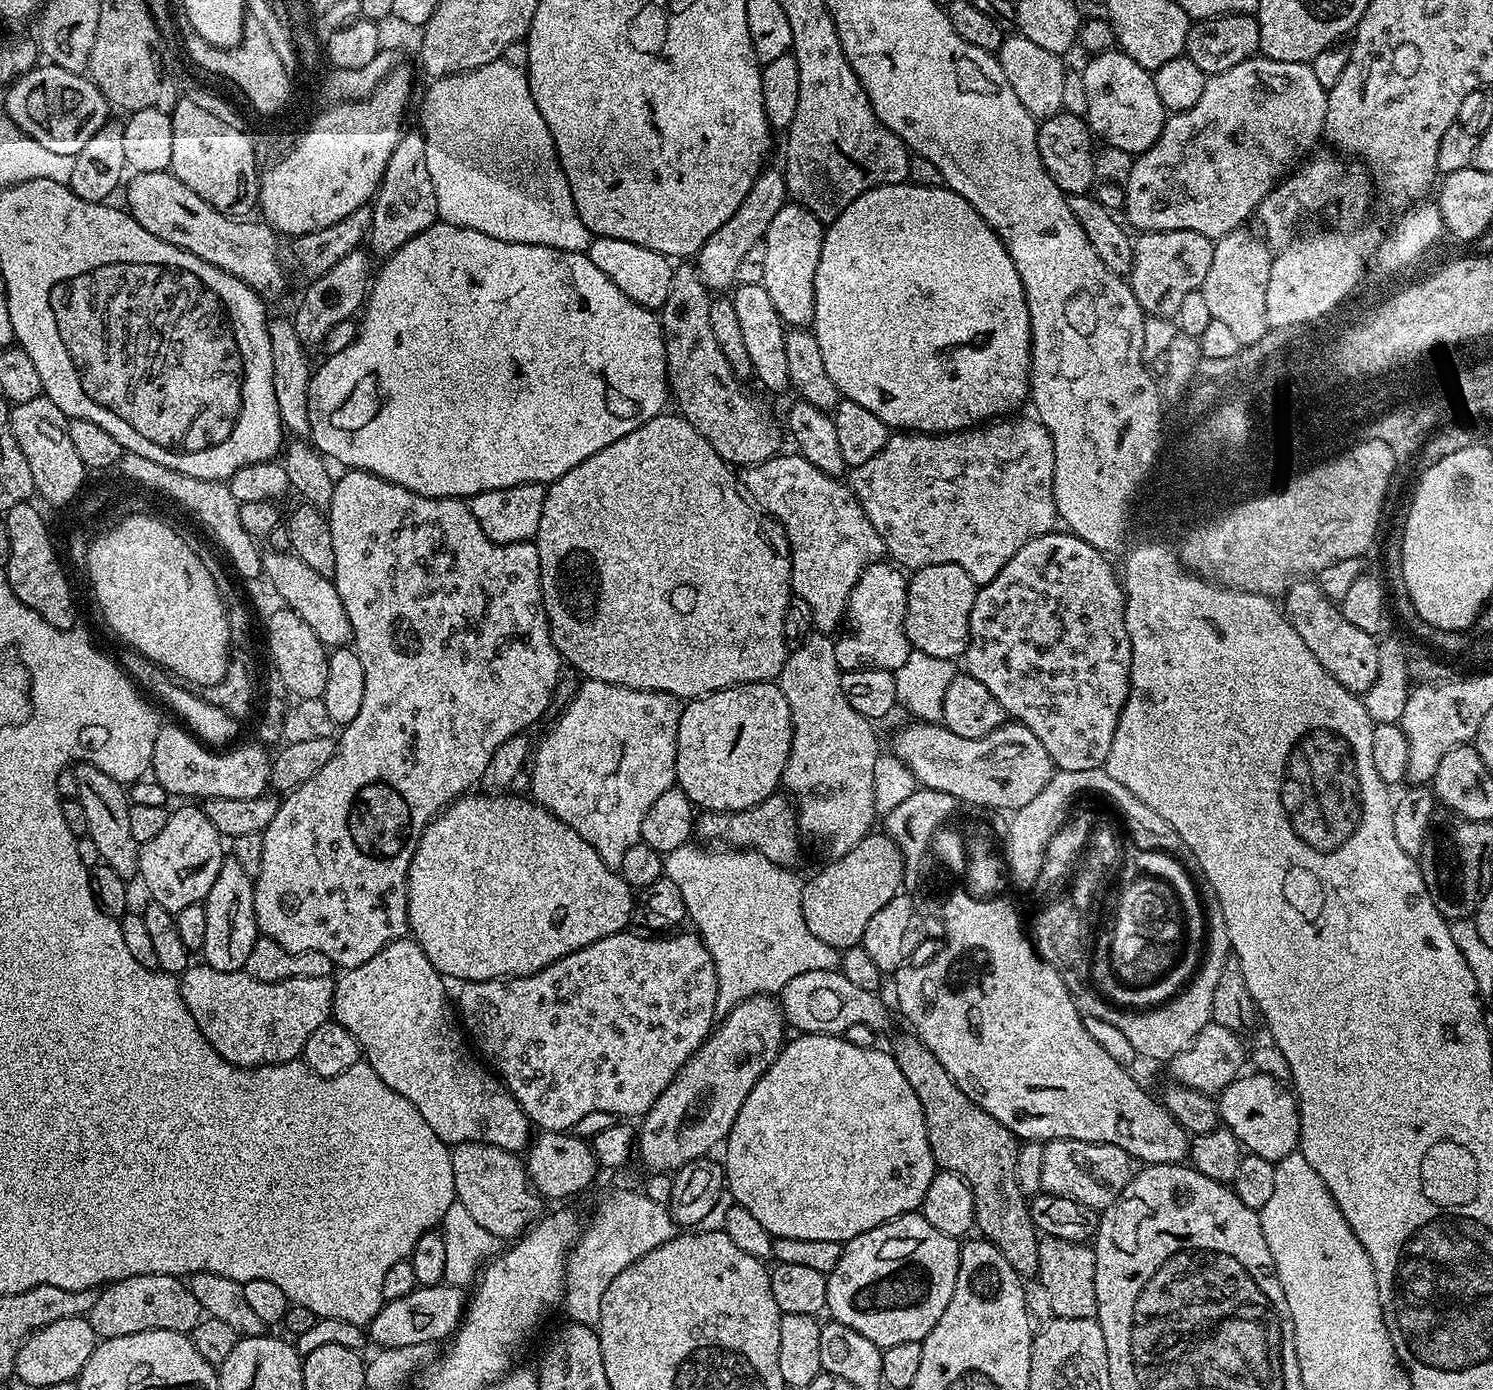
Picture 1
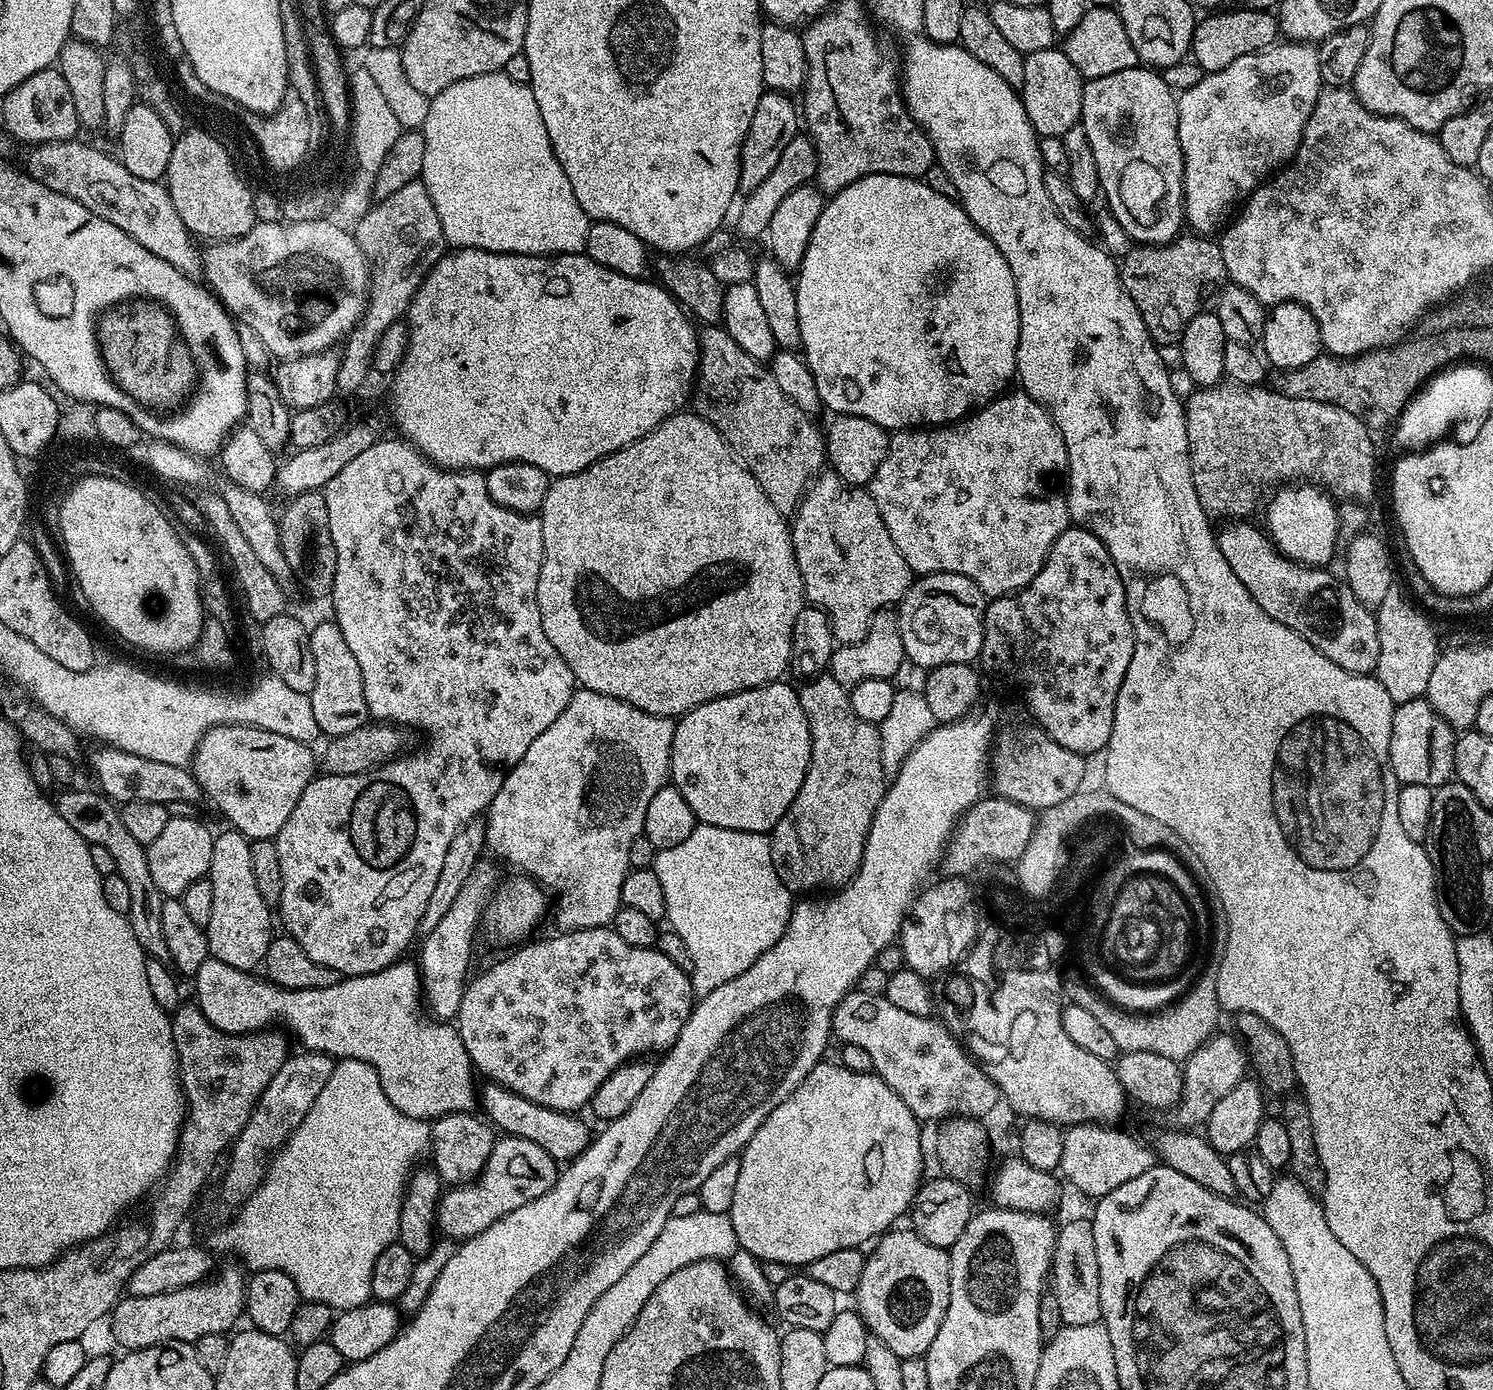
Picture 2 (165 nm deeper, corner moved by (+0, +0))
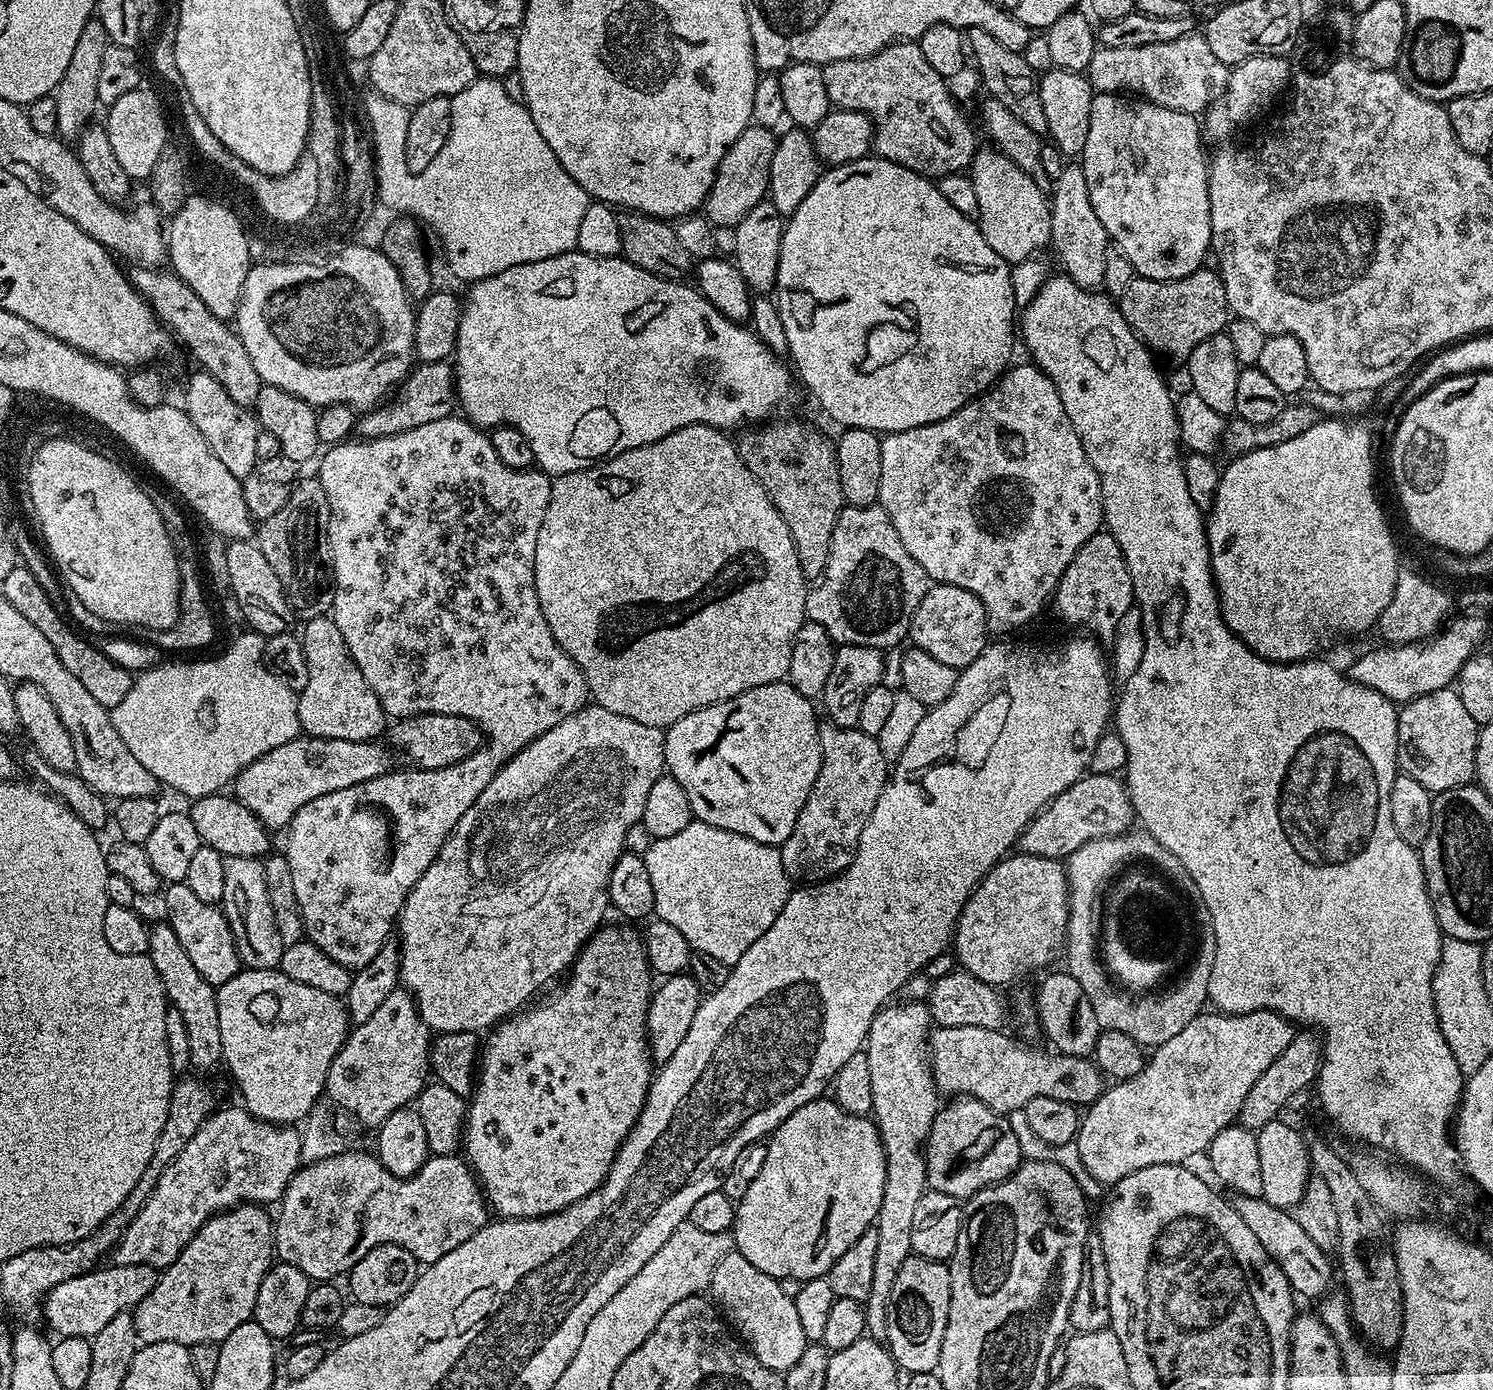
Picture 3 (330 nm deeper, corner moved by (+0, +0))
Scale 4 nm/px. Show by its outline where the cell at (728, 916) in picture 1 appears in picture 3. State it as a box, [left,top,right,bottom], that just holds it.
[643,819,790,966]

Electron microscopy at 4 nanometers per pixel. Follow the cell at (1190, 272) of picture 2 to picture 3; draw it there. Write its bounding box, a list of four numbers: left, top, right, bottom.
[1118,266,1230,366]

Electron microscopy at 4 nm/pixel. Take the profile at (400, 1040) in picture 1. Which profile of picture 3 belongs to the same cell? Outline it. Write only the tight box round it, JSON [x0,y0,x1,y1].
[216,968,350,1126]

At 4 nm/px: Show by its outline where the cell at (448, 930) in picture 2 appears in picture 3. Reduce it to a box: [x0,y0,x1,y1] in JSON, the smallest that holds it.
[327,992,430,1130]

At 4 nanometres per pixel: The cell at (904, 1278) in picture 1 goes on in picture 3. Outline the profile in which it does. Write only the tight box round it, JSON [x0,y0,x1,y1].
[888,1254,951,1373]

